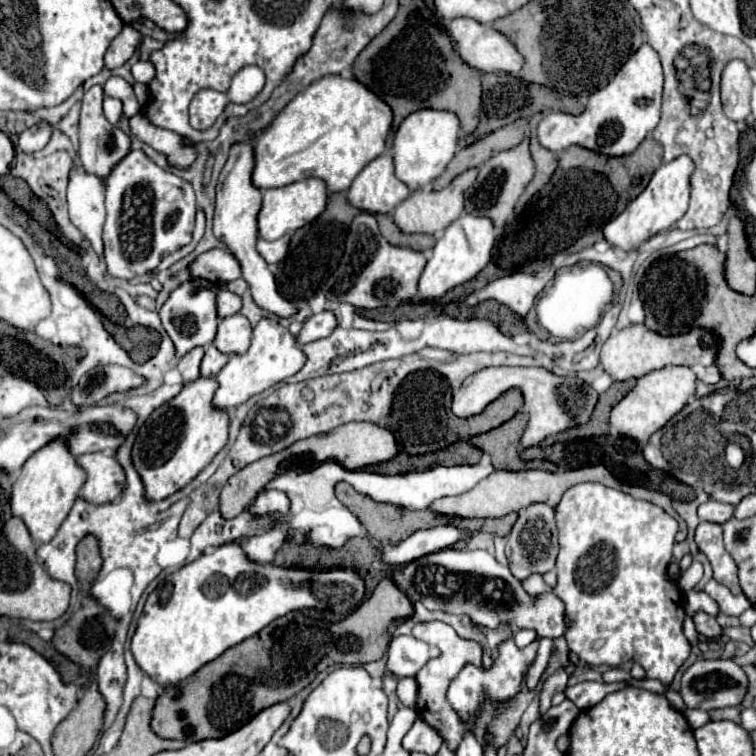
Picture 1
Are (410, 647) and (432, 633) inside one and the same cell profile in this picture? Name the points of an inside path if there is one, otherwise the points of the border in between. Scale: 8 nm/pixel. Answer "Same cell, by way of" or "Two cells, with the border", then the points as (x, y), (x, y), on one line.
Two cells, with the border (411, 635), (418, 638), (418, 640), (436, 645), (441, 650), (441, 654), (436, 659), (431, 659), (415, 677)

